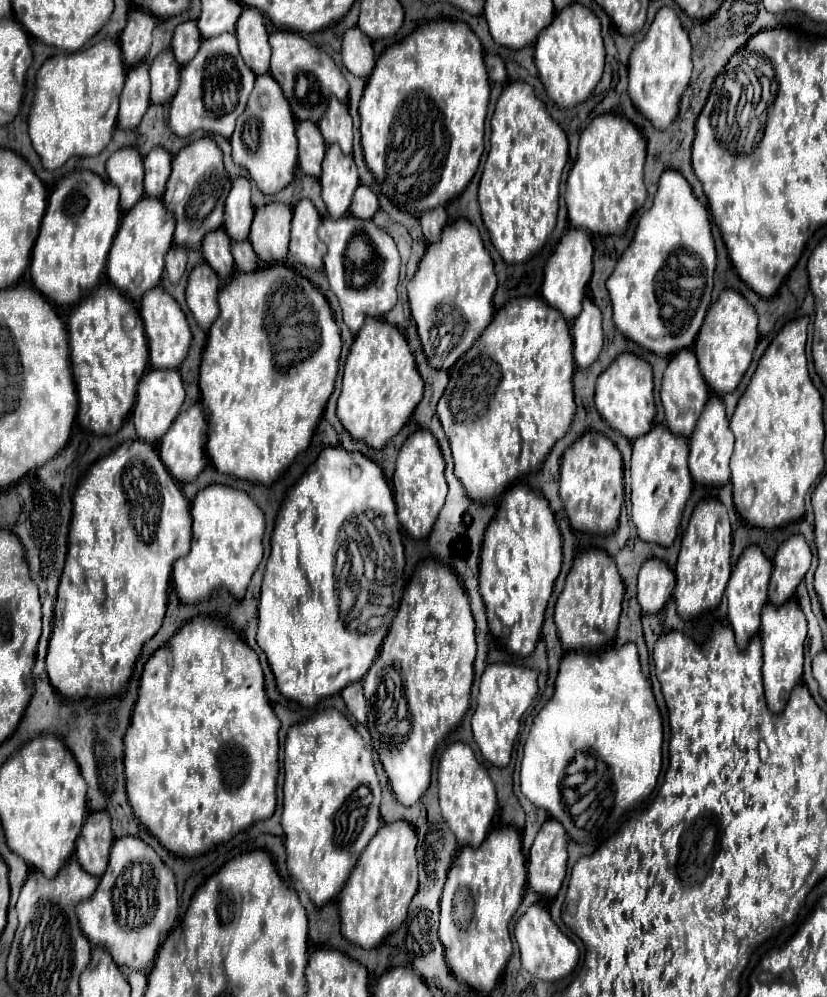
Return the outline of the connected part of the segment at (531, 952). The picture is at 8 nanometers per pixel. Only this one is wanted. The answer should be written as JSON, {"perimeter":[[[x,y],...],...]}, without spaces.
{"perimeter":[[[541,903],[531,905],[529,911],[519,919],[515,927],[515,939],[521,949],[521,967],[541,981],[559,981],[577,967],[579,961],[577,945],[561,933],[561,929],[553,923],[549,915],[549,909],[543,907]]]}

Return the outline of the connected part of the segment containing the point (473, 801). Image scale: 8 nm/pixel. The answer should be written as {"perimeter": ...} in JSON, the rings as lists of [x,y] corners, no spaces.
{"perimeter":[[[467,743],[449,745],[439,759],[439,805],[449,829],[453,829],[457,837],[459,847],[481,845],[497,811],[497,793],[489,771],[475,759]]]}

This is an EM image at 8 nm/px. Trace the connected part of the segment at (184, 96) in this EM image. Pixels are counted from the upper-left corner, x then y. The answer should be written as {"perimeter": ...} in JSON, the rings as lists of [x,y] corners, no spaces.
{"perimeter":[[[221,33],[213,39],[203,39],[195,59],[181,69],[181,85],[171,101],[169,113],[171,131],[179,137],[187,137],[195,131],[207,131],[229,139],[239,115],[245,111],[253,83],[255,73],[241,57],[235,33]]]}

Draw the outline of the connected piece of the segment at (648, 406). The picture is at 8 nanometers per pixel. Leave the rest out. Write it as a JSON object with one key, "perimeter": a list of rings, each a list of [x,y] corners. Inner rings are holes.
{"perimeter":[[[619,355],[597,379],[595,405],[601,417],[629,441],[645,435],[655,419],[655,397],[653,397],[653,373],[651,365],[637,355]]]}

